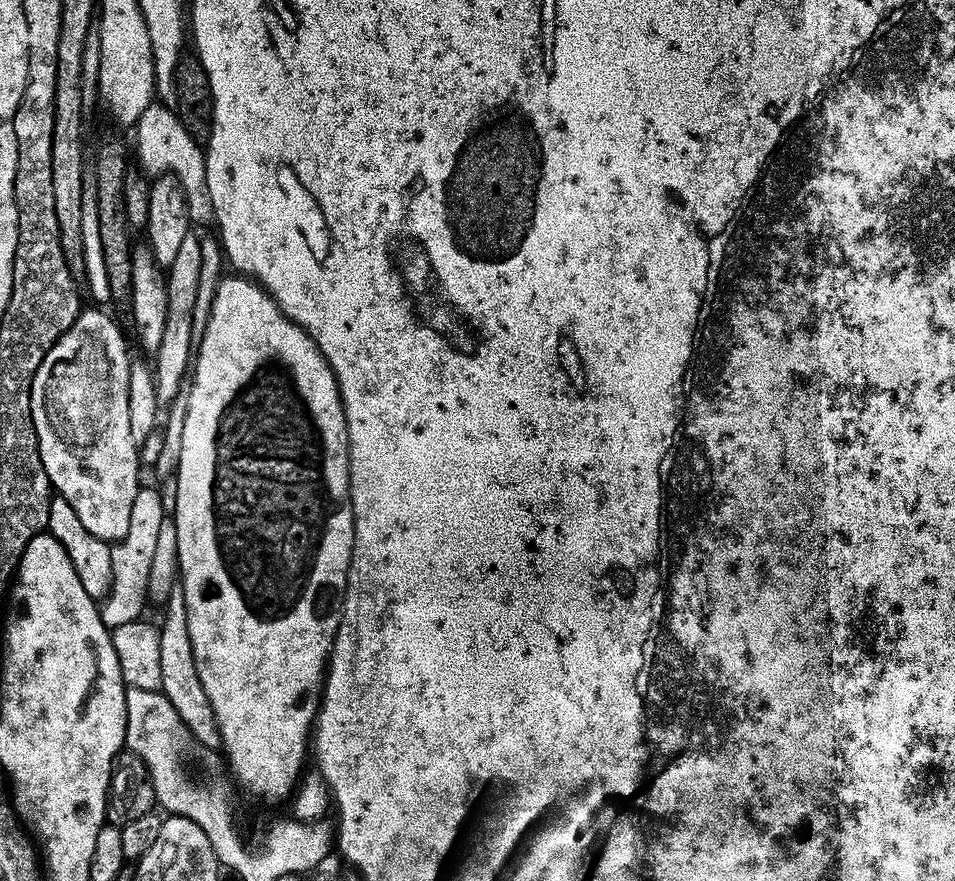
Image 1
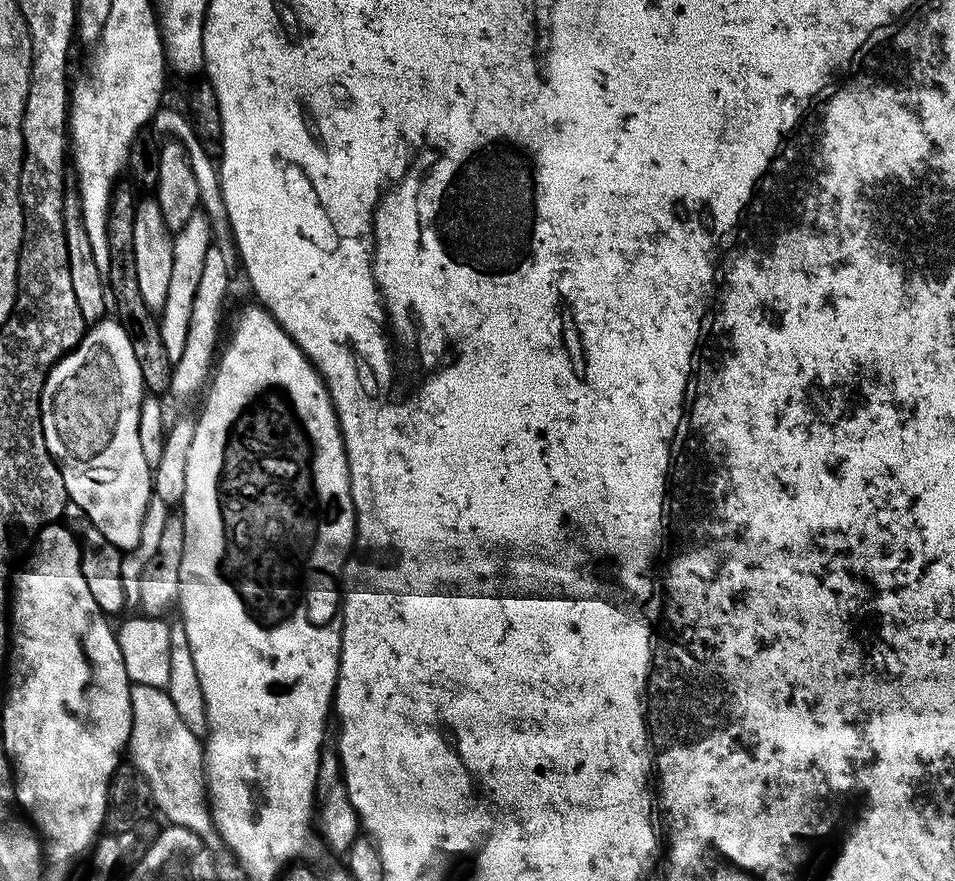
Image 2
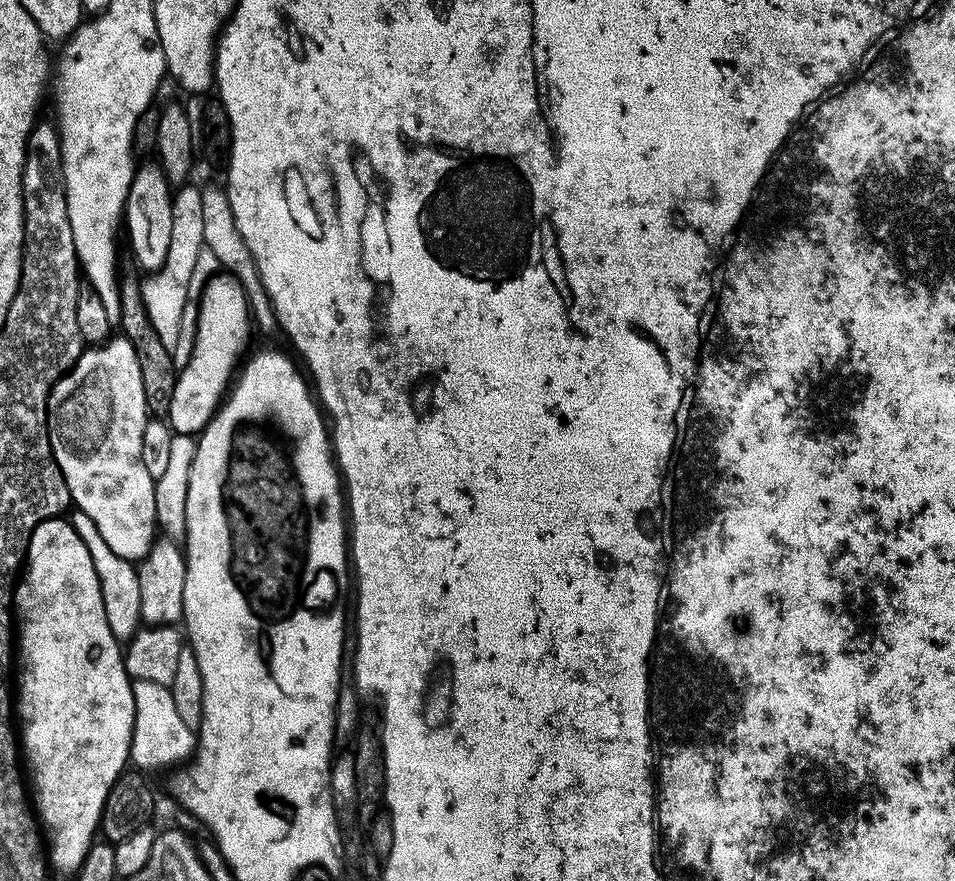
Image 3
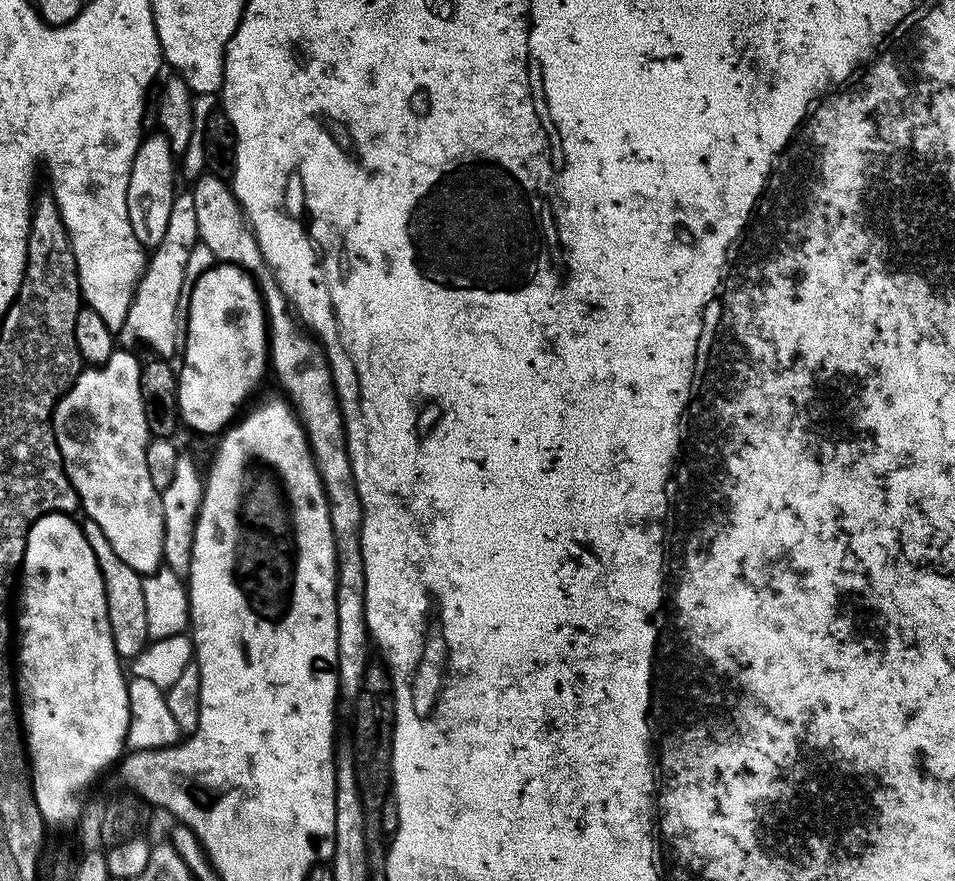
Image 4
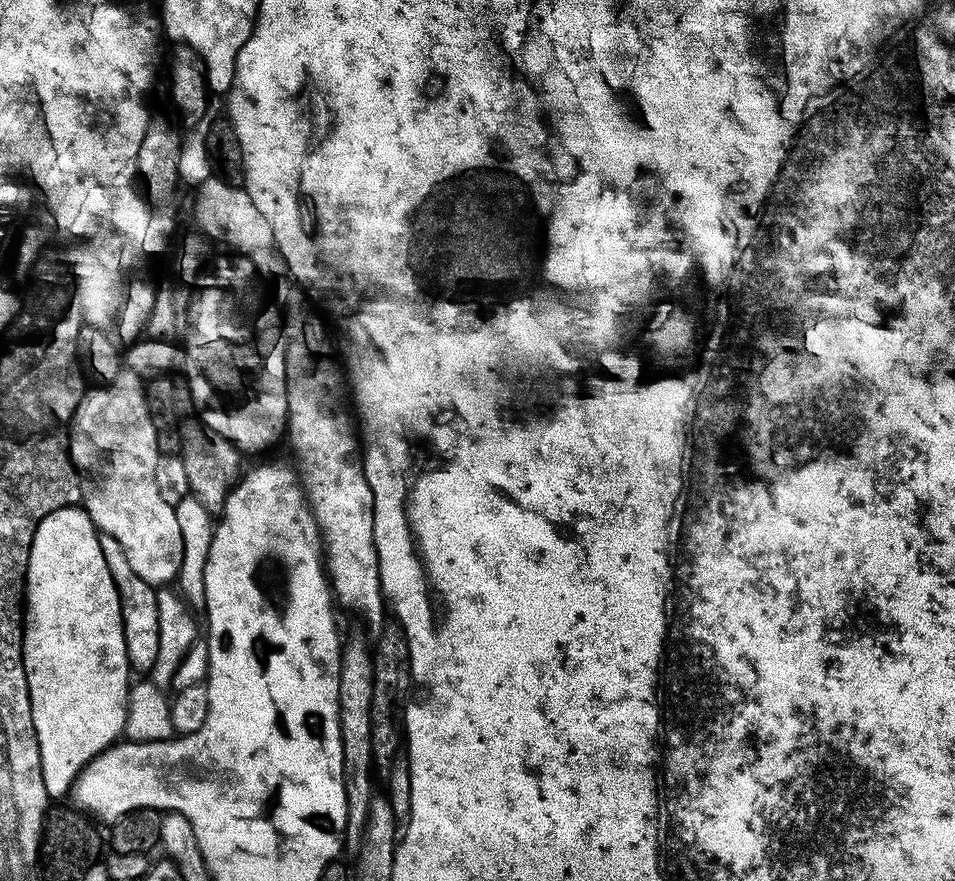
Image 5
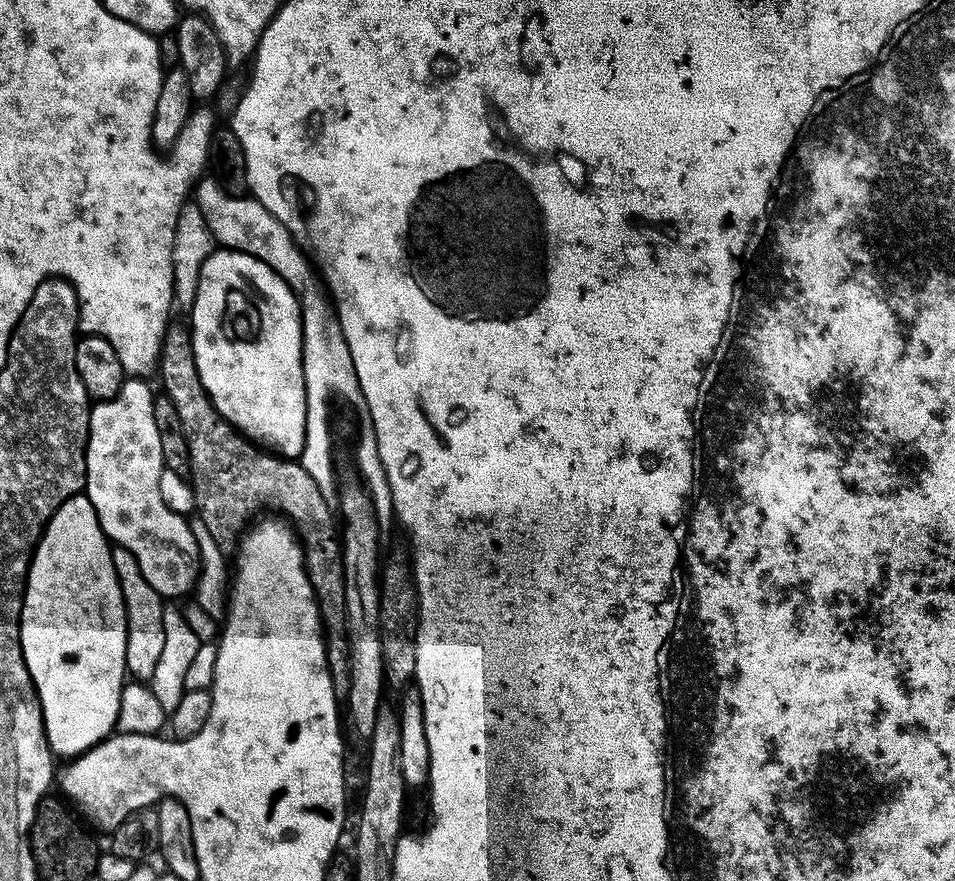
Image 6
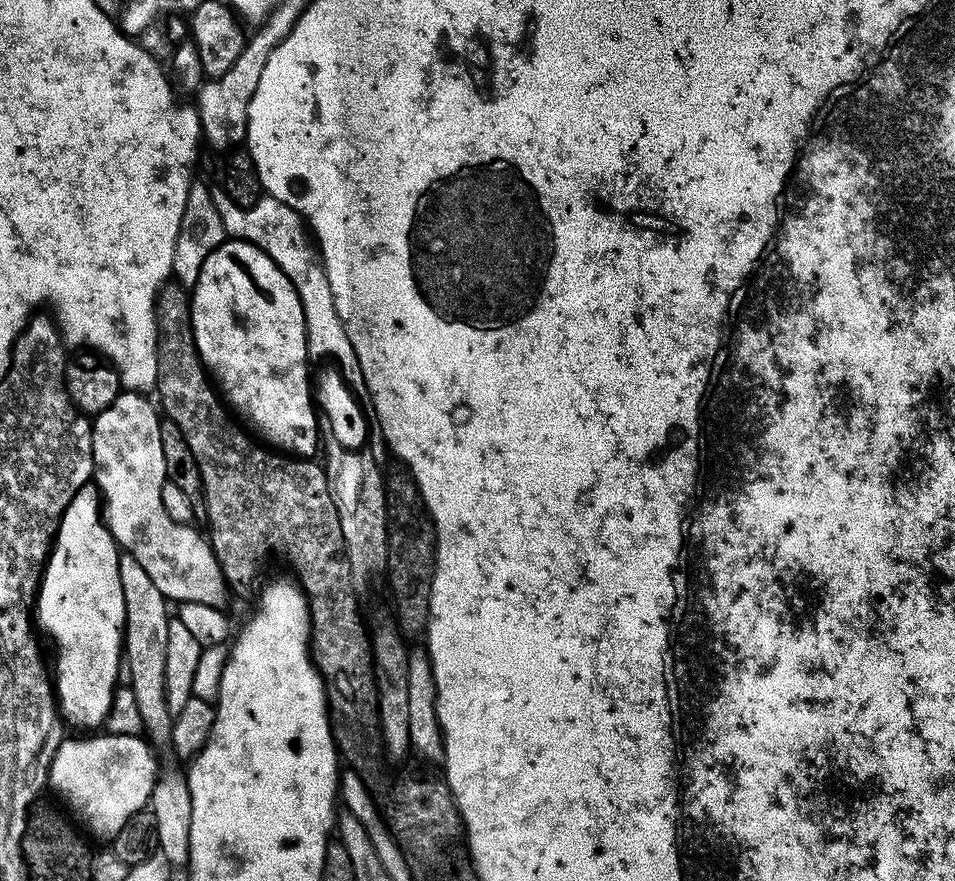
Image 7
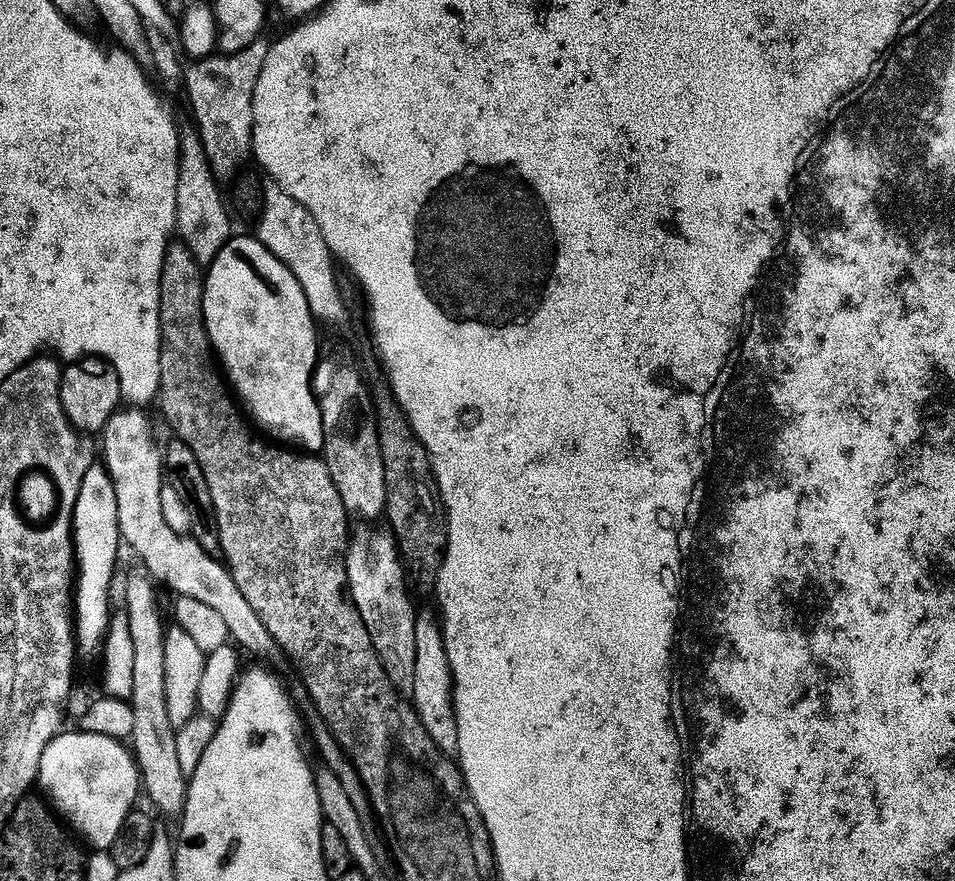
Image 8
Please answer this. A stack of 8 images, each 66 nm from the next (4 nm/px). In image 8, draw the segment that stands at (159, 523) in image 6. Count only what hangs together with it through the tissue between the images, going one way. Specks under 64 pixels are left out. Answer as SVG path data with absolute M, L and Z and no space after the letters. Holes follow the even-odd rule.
M136 406L121 407L113 412L102 430L102 463L113 480L114 492L117 494L121 541L136 551L137 558L144 563L143 571L153 581L162 580L173 588L176 596L189 595L190 598L196 598L213 607L215 613L225 622L229 637L245 653L253 652L256 656L274 655L278 652L275 638L270 630L266 630L266 626L262 626L262 618L254 614L250 602L242 598L242 590L238 590L227 567L215 555L207 553L190 535L175 533L166 526L159 498L162 485L162 452L158 444L156 448L152 428L140 412L143 411Z

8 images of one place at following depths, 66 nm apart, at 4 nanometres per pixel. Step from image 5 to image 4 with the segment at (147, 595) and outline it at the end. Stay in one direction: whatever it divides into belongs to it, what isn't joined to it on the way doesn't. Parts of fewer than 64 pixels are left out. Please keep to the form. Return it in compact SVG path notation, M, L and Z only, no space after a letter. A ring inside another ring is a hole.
M85 519L82 527L86 534L86 542L90 542L90 550L94 550L98 558L98 566L106 590L106 610L110 618L110 630L116 651L121 654L143 652L150 644L146 626L146 598L142 594L144 576L135 572L130 566L126 566L126 562L122 562L122 558L114 554L114 546L110 546L110 538L102 534L102 526L98 526L98 522Z

